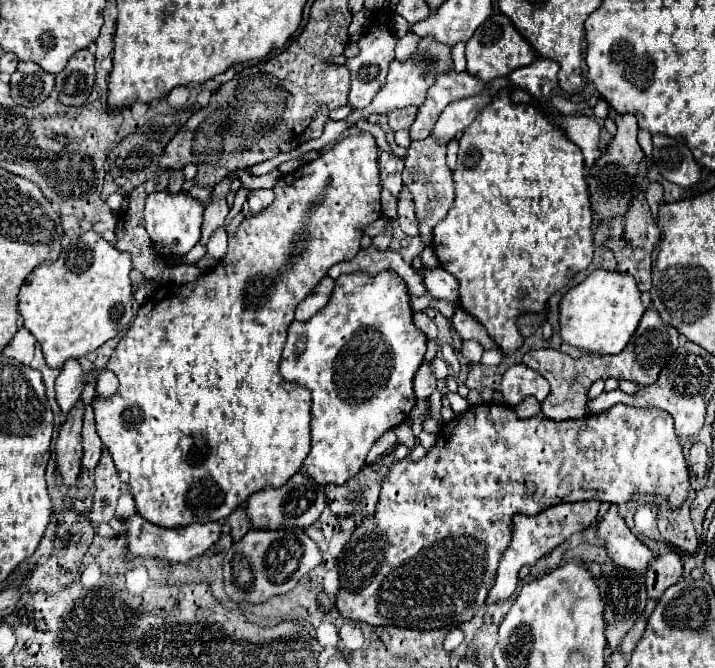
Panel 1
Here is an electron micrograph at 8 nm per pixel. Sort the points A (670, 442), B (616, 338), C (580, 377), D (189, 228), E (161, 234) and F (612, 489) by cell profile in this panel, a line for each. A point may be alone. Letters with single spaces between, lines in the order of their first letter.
A F
B
C
D E

